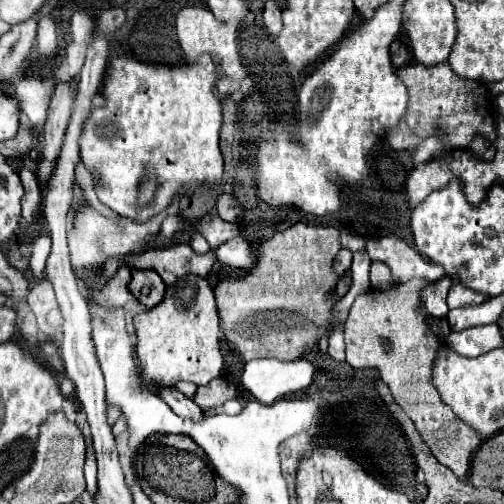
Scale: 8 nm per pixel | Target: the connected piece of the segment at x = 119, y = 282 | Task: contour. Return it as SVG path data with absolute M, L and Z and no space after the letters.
M120 265L118 271L114 273L114 277L110 279L110 287L106 287L106 291L98 295L98 301L104 303L104 299L106 299L106 305L126 307L130 301L134 301L132 293L130 293L128 287L126 287L130 279L131 273L130 269L128 269L128 265Z

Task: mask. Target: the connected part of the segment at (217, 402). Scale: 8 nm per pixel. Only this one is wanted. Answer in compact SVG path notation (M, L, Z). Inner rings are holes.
M219 376L212 379L208 385L198 387L194 401L202 407L202 409L212 409L212 407L222 407L227 401L236 398L239 389L236 383L224 379Z

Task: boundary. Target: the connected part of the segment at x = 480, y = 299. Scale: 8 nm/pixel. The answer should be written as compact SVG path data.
M456 281L450 291L448 291L448 307L456 309L456 307L468 307L468 305L482 305L486 303L490 297L484 293L478 293L466 285L462 285L460 281Z

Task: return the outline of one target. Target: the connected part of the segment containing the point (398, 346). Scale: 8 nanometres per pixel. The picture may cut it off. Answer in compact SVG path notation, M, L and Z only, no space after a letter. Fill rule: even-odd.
M410 279L386 291L370 289L358 295L344 329L346 363L354 369L378 369L380 379L390 387L396 403L410 415L434 457L452 469L456 477L464 479L470 469L470 457L482 443L482 437L452 413L432 383L434 361L446 345L428 325L428 311L420 297L426 285L424 279ZM384 337L390 341L390 347L382 347Z

